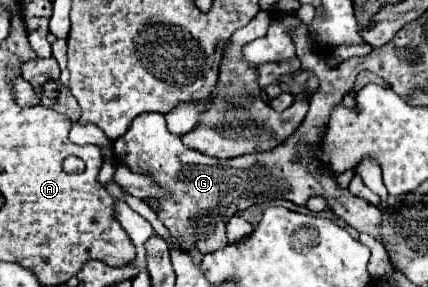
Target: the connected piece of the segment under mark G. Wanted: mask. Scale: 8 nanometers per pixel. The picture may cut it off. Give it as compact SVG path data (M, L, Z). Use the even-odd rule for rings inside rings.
M141 113L141 117L133 119L127 133L123 133L117 143L113 141L113 153L119 163L129 165L129 169L135 173L151 175L171 193L171 197L159 201L157 215L171 231L179 249L197 245L203 255L213 253L227 245L225 223L229 217L239 213L239 209L273 199L287 199L295 205L307 205L311 197L323 197L327 207L347 225L379 239L379 223L383 217L381 211L375 205L369 205L365 199L353 197L347 189L341 189L337 177L317 173L317 161L295 161L297 153L293 153L293 137L265 153L217 159L185 147L177 135L165 129L165 115Z

